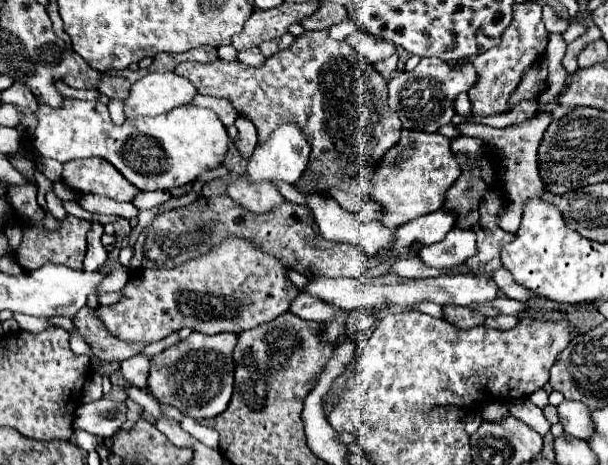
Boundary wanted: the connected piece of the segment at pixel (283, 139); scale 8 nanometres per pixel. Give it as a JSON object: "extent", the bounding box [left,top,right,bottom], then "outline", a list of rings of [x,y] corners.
{"extent":[247,122,309,184],"outline":[[[281,122],[281,126],[277,130],[273,130],[273,134],[265,142],[257,144],[257,150],[249,158],[247,180],[249,182],[283,180],[283,182],[295,184],[301,178],[301,174],[305,172],[307,162],[309,162],[309,142],[305,138],[305,132],[295,122]]]}

